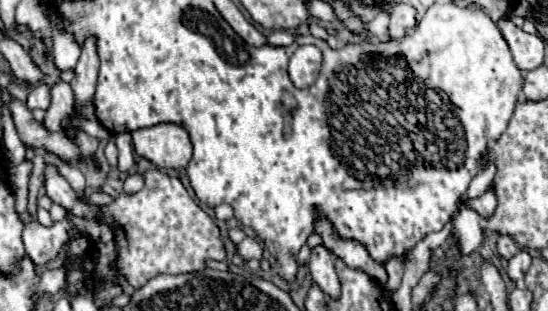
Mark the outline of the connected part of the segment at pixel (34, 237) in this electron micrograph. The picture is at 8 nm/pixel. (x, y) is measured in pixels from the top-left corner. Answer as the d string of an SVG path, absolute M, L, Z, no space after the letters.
M32 220L24 226L22 240L26 246L26 256L34 264L46 264L52 258L56 258L62 250L62 246L74 236L74 226L70 220L56 222L54 226L46 228L40 222Z

